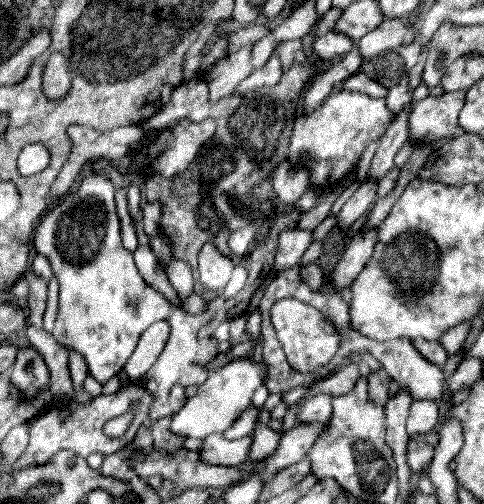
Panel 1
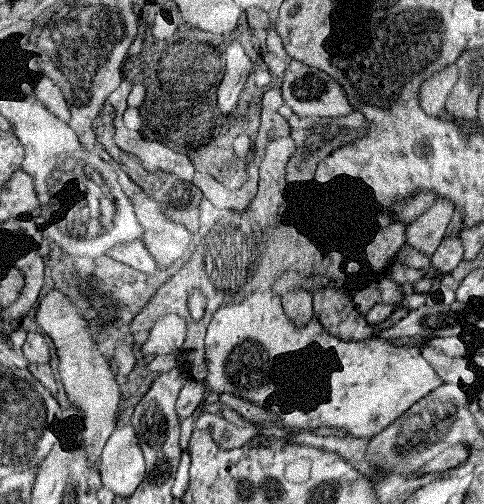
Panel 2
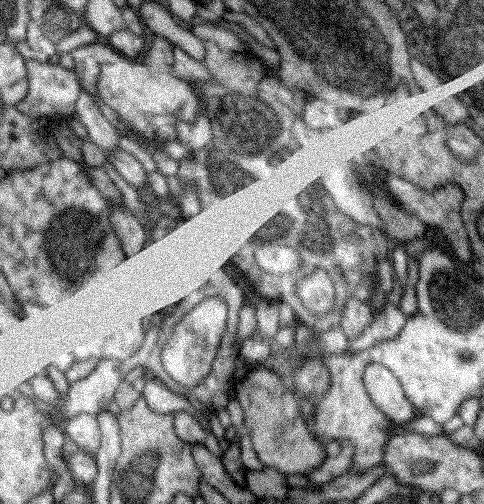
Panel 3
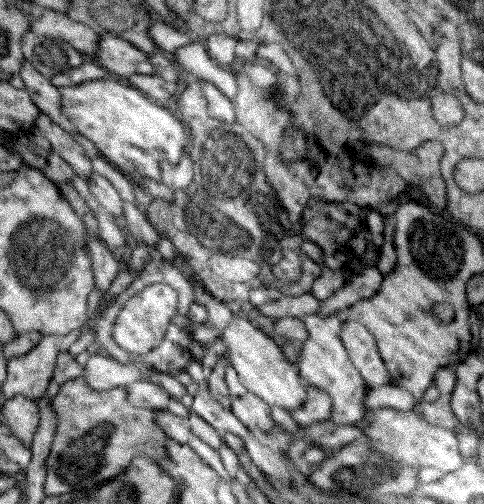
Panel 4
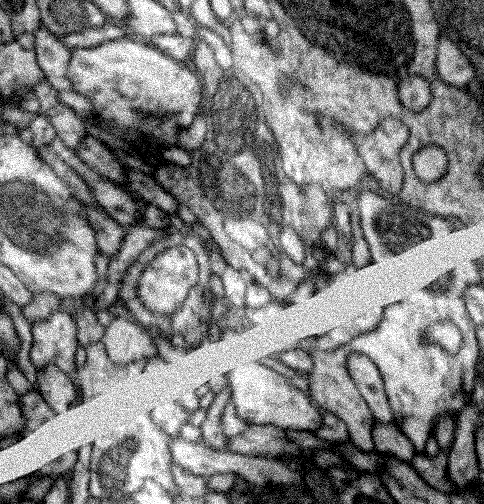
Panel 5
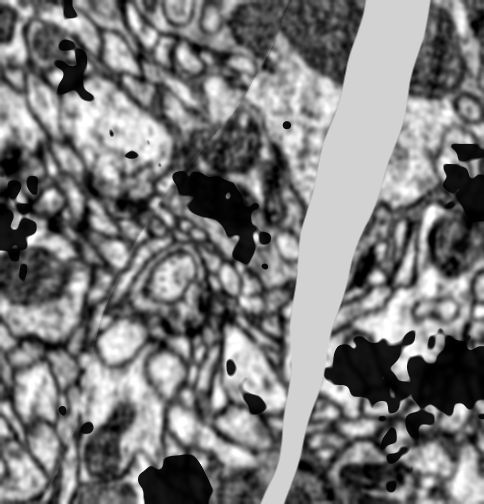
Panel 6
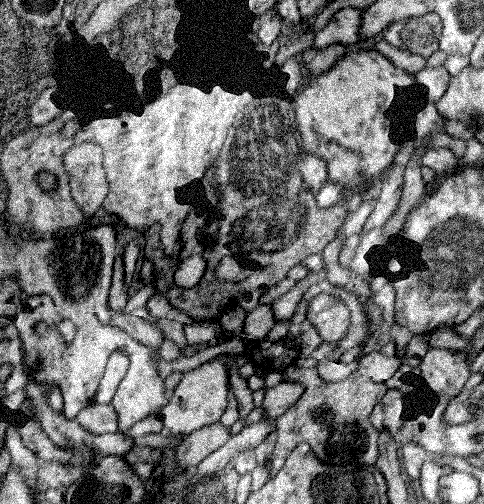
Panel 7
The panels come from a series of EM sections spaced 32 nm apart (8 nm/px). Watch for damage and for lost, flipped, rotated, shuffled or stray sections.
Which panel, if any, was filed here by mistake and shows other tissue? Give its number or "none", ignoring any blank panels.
2

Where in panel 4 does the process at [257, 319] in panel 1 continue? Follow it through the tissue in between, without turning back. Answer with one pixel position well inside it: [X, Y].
[198, 316]

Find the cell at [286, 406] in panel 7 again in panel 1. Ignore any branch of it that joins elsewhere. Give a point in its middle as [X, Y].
[317, 410]

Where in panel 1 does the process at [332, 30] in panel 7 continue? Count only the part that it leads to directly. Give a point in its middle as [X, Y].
[356, 23]

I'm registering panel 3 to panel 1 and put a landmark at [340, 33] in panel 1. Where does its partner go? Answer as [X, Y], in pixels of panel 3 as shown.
[118, 28]

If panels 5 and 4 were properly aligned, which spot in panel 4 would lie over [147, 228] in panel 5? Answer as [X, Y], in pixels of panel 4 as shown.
[134, 268]

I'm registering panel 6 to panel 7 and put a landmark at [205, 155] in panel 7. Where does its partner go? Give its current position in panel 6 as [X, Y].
[283, 138]

